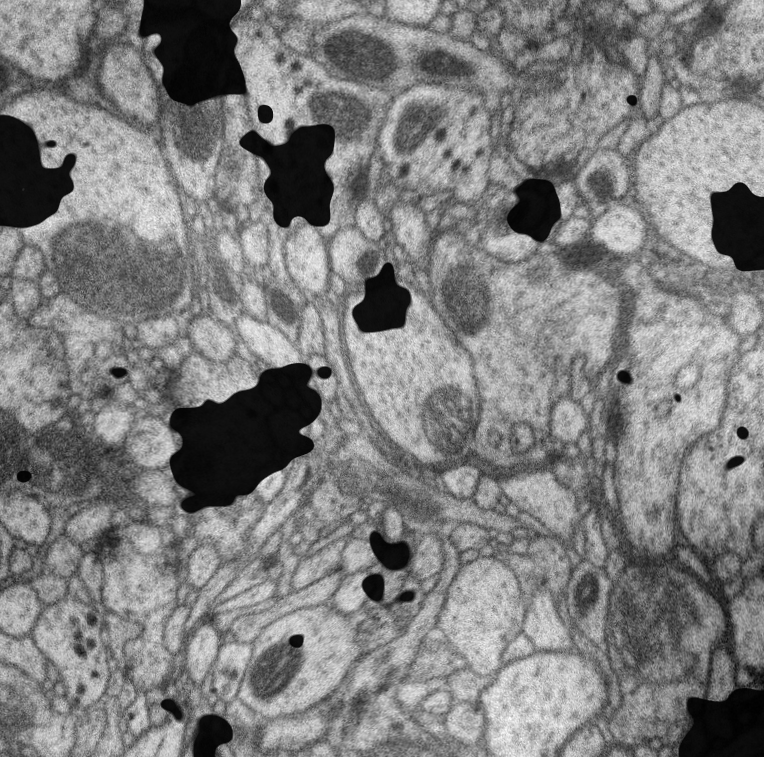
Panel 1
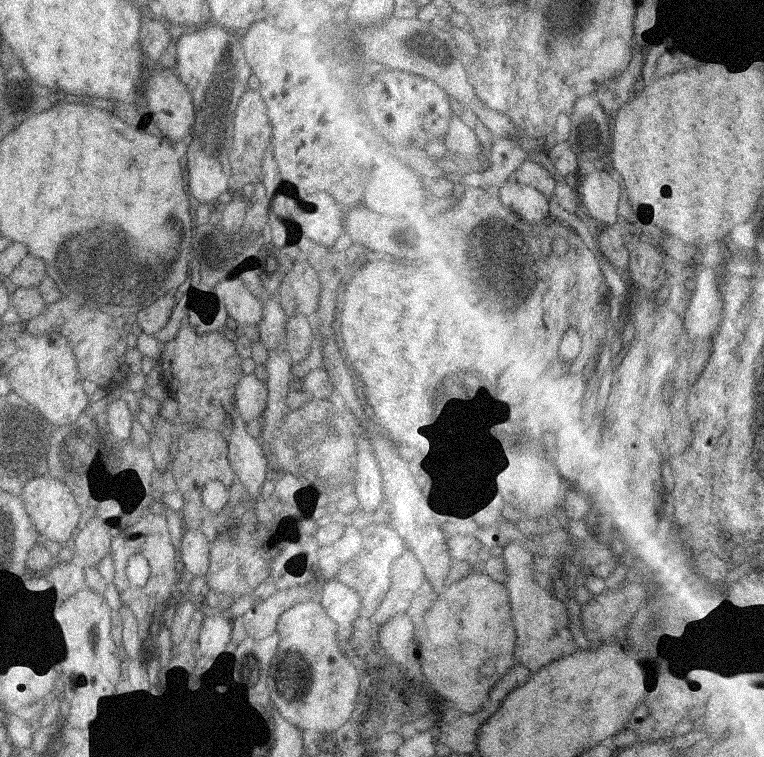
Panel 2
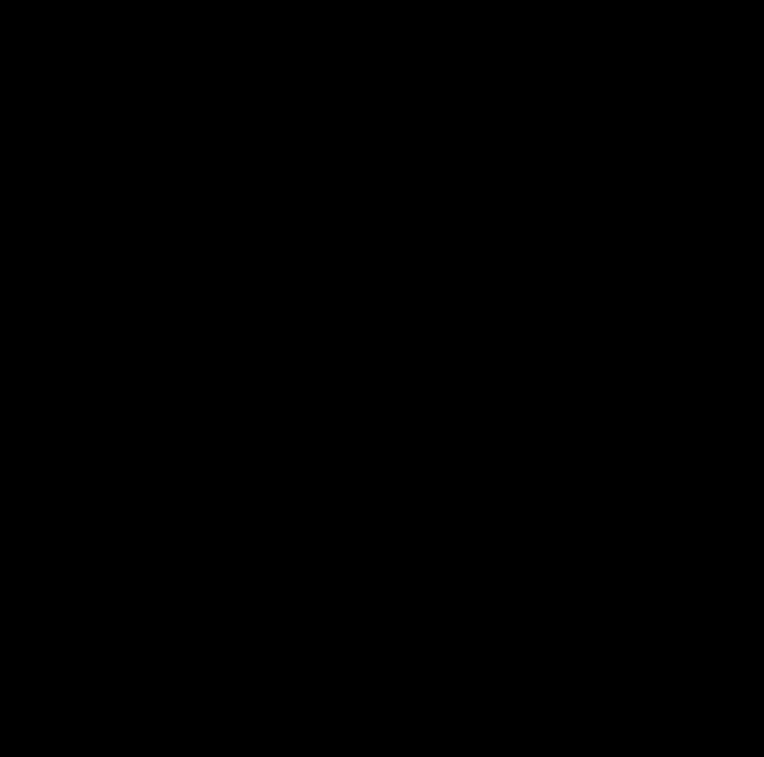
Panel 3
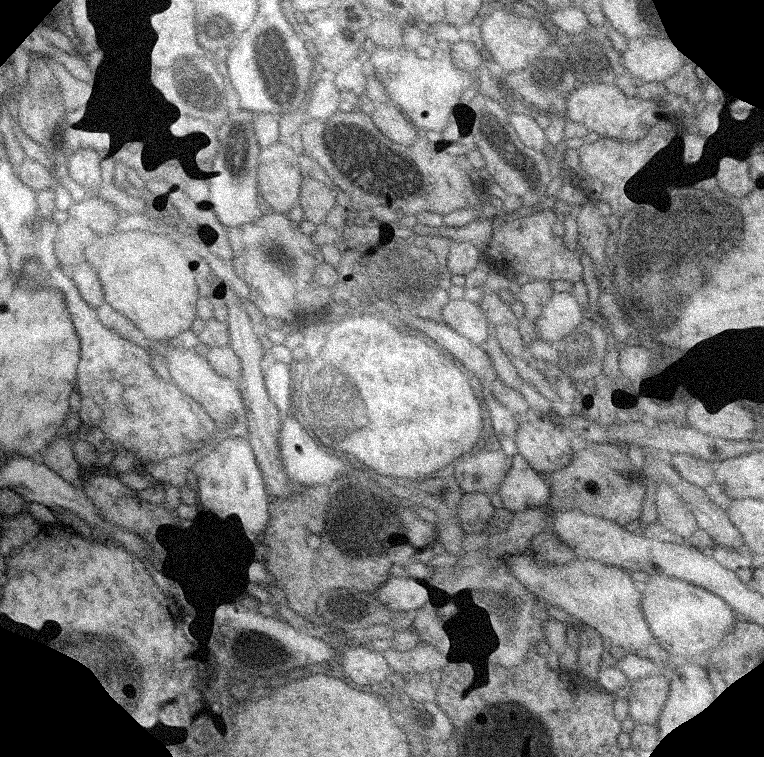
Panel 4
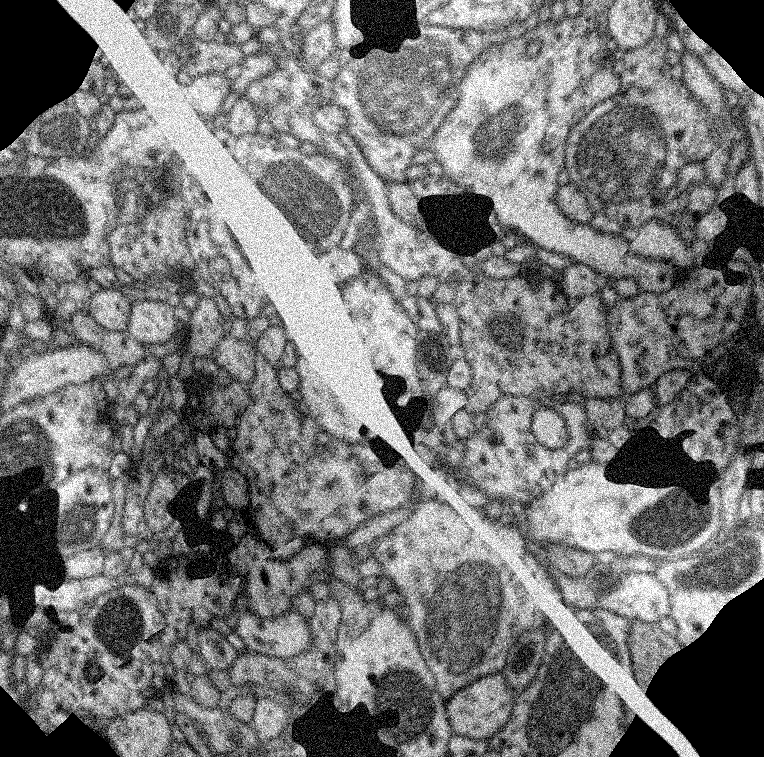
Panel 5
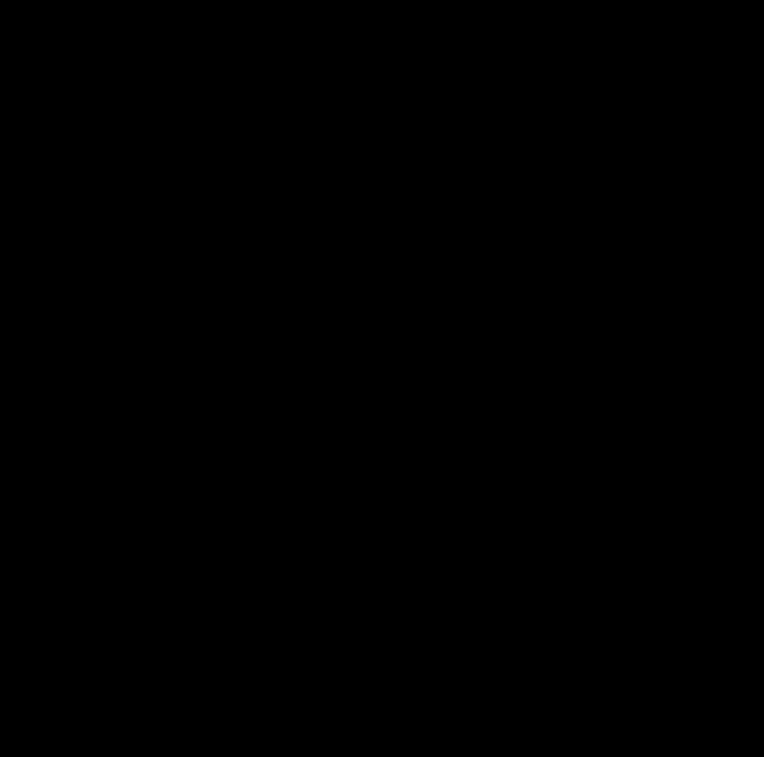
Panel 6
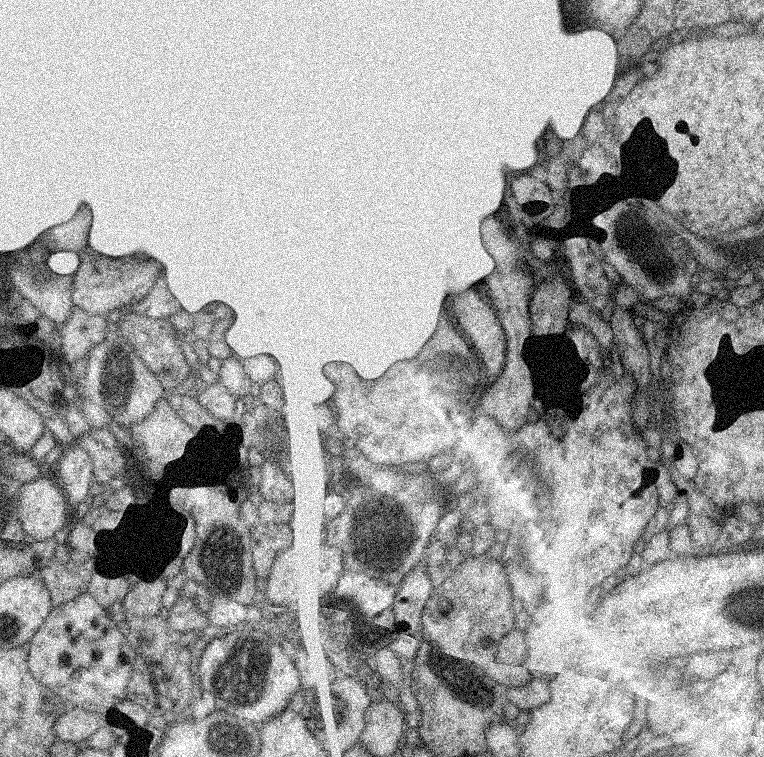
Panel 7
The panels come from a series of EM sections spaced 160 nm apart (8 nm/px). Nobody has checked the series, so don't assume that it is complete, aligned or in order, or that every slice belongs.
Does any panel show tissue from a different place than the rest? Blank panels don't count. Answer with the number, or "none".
5

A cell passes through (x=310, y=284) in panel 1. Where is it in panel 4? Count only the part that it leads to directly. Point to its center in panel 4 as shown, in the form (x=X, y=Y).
(x=546, y=448)

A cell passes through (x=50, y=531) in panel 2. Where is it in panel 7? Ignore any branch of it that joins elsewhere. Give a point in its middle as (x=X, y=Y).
(x=43, y=506)

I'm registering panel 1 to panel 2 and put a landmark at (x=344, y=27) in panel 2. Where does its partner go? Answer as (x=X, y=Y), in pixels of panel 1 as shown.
(x=375, y=40)

